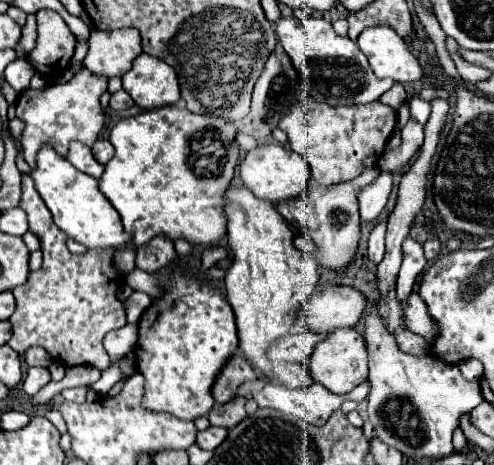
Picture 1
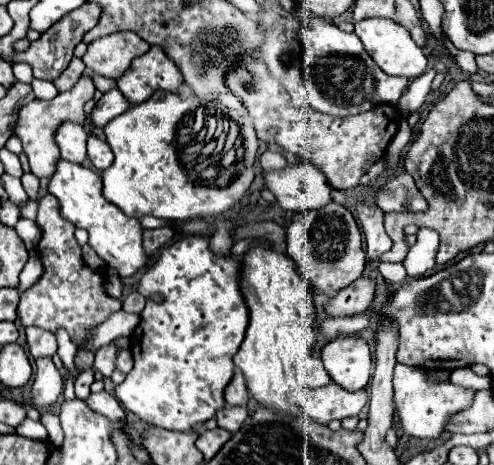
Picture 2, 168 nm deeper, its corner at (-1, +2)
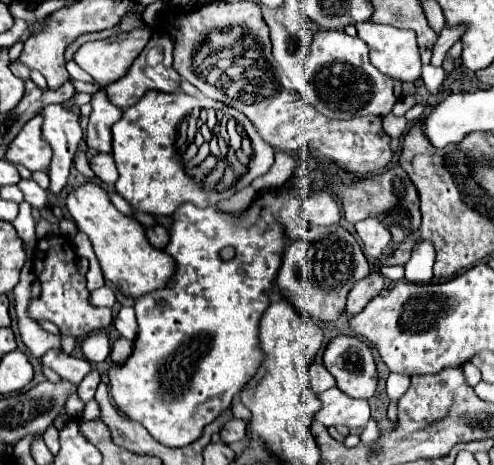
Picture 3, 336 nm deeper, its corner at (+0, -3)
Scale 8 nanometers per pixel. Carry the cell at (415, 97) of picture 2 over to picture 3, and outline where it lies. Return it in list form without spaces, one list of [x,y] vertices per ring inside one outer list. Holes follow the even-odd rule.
[[[443,29],[443,33],[439,35],[437,43],[435,43],[435,49],[433,49],[433,59],[431,59],[431,65],[435,67],[441,67],[443,65],[443,57],[447,55],[449,47],[459,41],[459,37],[463,35],[463,29]]]

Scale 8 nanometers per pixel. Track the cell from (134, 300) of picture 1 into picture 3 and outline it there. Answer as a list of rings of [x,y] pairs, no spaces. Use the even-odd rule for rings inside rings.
[[[121,307],[121,311],[115,317],[115,327],[127,339],[133,339],[137,335],[137,321],[133,307]]]

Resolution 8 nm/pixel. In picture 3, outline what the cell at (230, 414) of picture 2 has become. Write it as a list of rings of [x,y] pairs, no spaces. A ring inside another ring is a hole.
[[[229,419],[223,427],[221,427],[221,441],[231,445],[231,443],[237,443],[245,437],[245,429],[247,429],[247,423],[243,419]]]

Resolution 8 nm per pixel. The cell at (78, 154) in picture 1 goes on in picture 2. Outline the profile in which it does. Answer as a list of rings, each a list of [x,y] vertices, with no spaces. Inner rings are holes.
[[[64,122],[54,134],[54,140],[60,148],[60,158],[66,162],[84,162],[86,160],[86,138],[88,134],[76,122]]]

